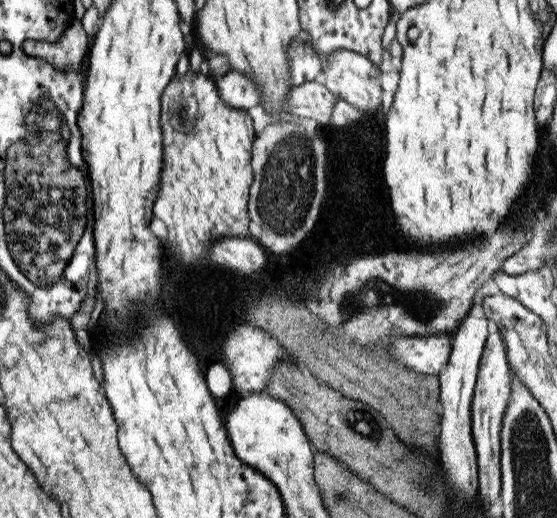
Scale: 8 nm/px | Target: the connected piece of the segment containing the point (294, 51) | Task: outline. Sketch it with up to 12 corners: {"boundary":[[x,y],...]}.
{"boundary":[[309,33],[289,45],[293,87],[320,79],[323,60]]}

